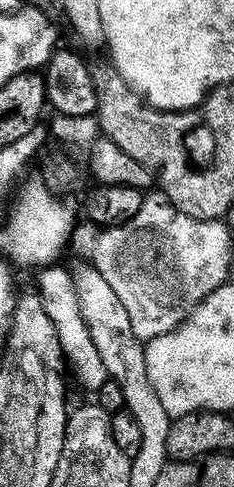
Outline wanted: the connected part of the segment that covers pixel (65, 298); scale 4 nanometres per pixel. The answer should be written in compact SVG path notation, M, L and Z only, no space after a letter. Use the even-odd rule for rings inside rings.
M52 264L43 267L37 274L38 286L37 293L40 294L45 312L52 320L53 327L56 328L58 342L61 345L63 355L72 366L77 382L90 392L97 392L100 386L108 380L107 369L101 363L93 347L92 338L88 333L87 325L84 324L82 315L80 315L79 301L76 298L74 288L74 279L71 271L64 269L60 264Z

